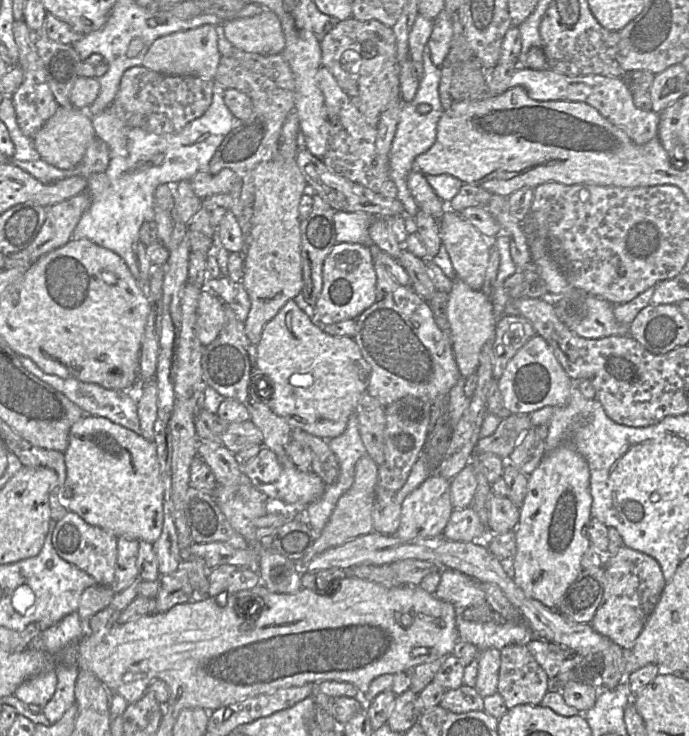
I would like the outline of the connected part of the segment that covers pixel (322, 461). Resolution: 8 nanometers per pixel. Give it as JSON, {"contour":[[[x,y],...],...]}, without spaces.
{"contour":[[[292,429],[291,439],[299,442],[309,451],[311,471],[317,474],[326,485],[334,484],[338,480],[339,463],[326,440],[315,437],[301,429]]]}

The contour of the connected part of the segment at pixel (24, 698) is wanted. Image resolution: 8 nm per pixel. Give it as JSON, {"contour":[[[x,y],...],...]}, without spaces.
{"contour":[[[49,669],[21,683],[14,695],[27,705],[36,704],[43,708],[54,695],[56,686],[55,669]]]}

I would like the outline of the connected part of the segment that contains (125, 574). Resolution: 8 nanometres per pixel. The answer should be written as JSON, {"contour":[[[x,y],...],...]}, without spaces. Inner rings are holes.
{"contour":[[[124,536],[117,538],[117,561],[114,579],[109,586],[113,593],[119,593],[139,579],[137,554],[139,541]]]}

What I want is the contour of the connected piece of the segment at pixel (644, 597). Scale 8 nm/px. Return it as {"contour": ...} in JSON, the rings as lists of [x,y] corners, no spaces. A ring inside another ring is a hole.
{"contour":[[[623,545],[616,554],[605,557],[605,589],[600,606],[591,621],[592,628],[624,650],[631,650],[654,611],[666,585],[659,563],[651,556]]]}

